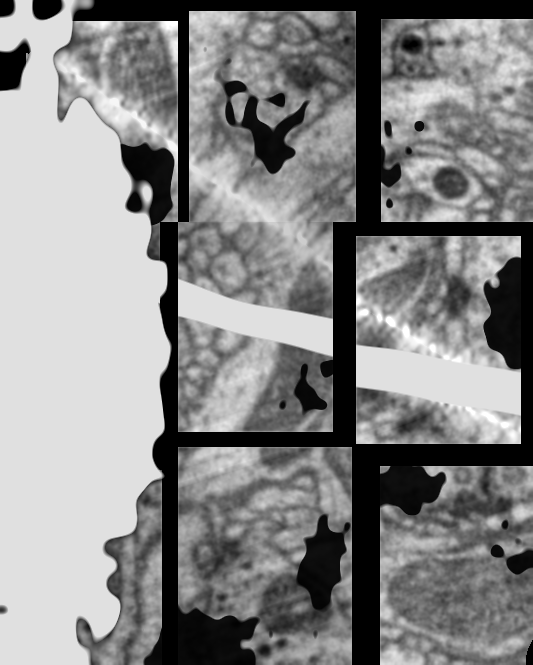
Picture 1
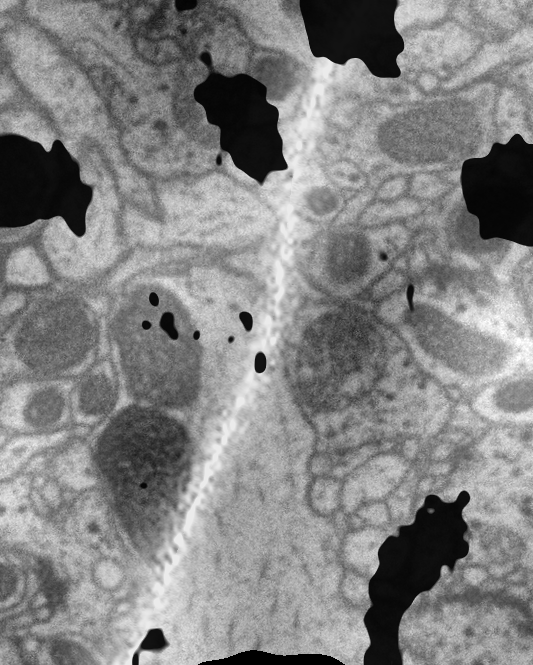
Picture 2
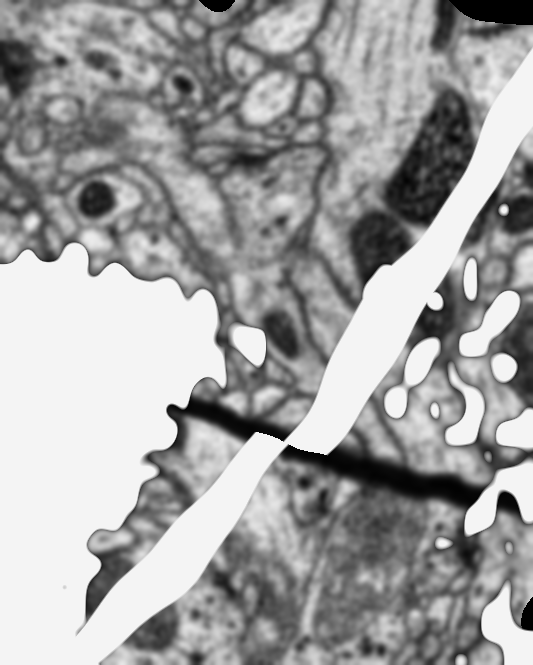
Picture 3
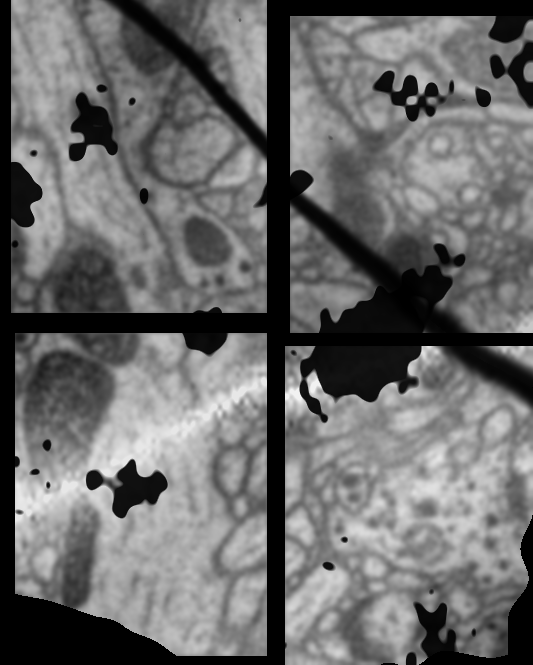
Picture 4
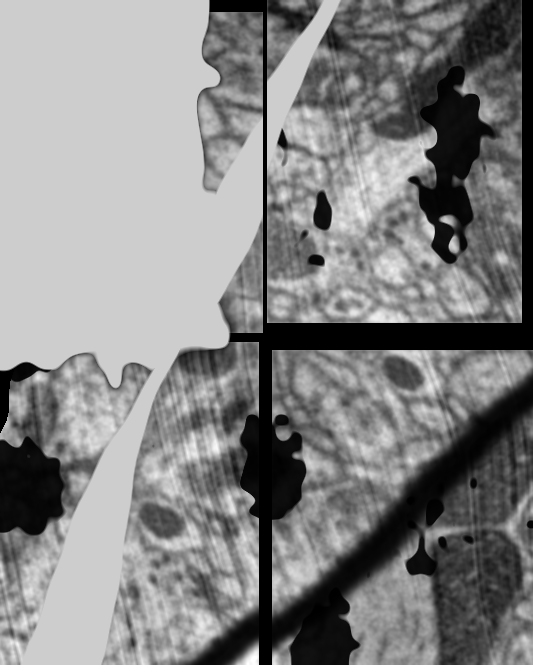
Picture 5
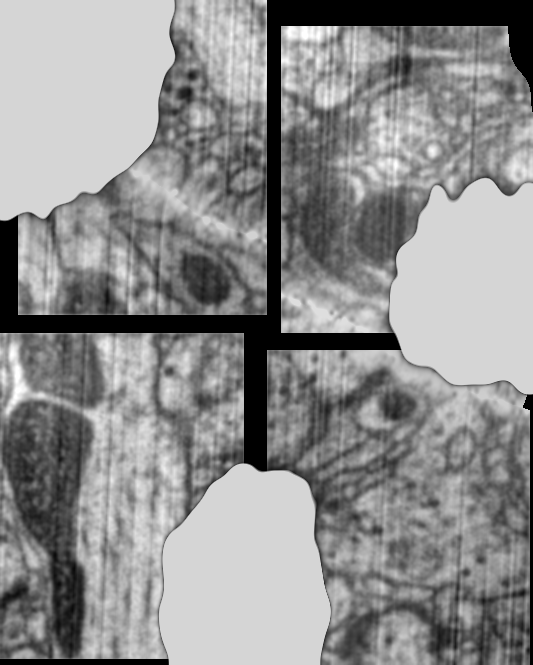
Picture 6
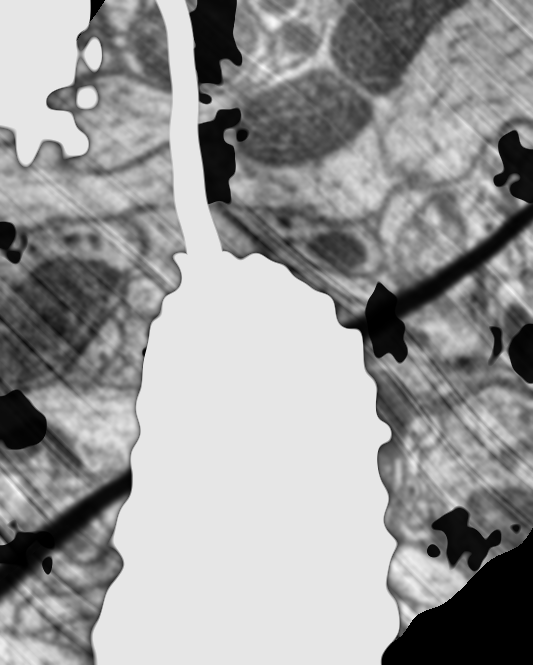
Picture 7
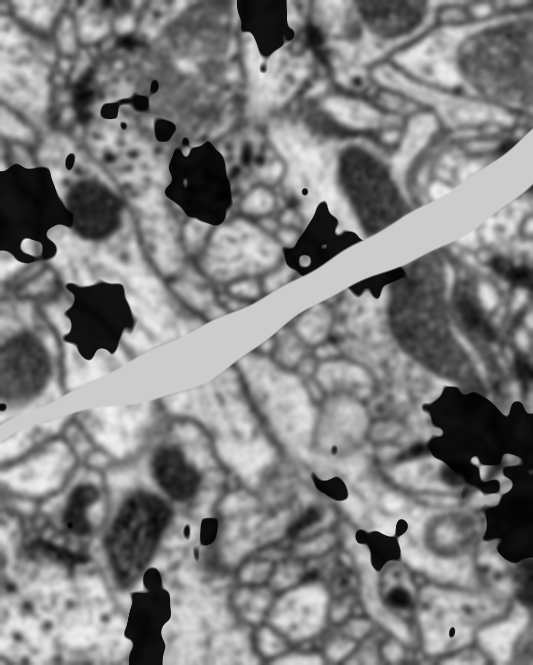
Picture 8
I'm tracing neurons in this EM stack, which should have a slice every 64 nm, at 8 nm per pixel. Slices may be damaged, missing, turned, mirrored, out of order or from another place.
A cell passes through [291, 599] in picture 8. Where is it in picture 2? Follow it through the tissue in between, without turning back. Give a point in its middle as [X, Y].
[381, 475]

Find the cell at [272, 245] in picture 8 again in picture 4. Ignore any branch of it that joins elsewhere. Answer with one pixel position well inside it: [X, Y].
[187, 155]

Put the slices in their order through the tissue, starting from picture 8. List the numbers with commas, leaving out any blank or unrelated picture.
8, 1, 3, 4, 6, 7, 5, 2

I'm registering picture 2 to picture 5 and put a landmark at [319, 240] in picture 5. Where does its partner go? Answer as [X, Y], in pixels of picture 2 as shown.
[382, 118]

